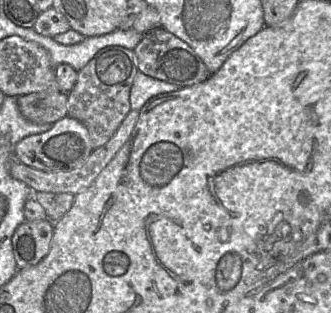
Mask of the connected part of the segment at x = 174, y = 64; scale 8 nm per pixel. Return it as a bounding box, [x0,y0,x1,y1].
[133,27,210,88]

